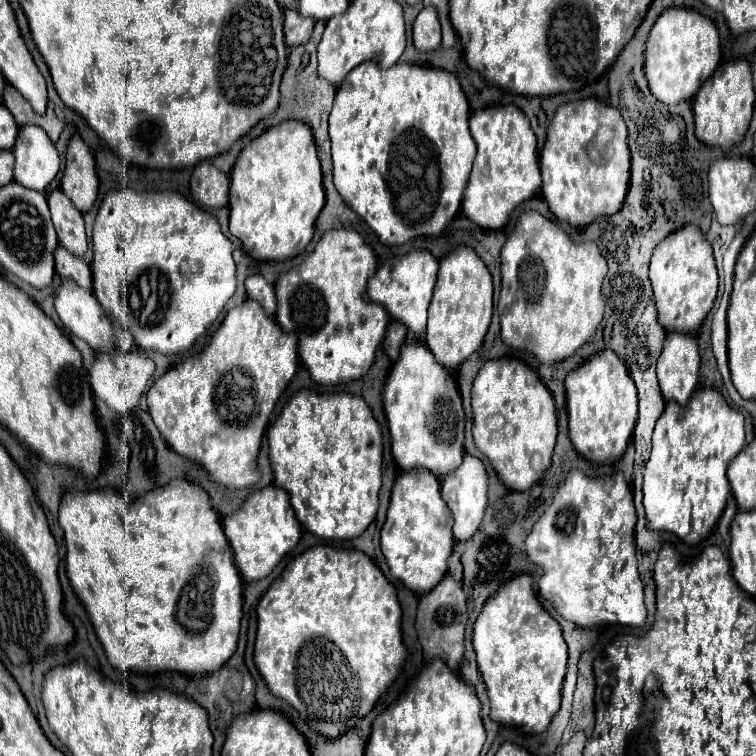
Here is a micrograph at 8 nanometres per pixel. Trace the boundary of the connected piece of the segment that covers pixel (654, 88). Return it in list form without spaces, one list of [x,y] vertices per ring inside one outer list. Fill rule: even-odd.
[[[667,8],[651,28],[645,48],[645,76],[651,92],[663,104],[691,100],[699,86],[715,72],[721,58],[715,24],[693,8]]]

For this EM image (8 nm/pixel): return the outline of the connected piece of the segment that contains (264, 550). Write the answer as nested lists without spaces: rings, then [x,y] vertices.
[[[265,486],[247,496],[233,514],[223,518],[223,530],[235,552],[235,564],[245,582],[265,578],[301,538],[301,524],[289,504],[289,494],[277,486]]]

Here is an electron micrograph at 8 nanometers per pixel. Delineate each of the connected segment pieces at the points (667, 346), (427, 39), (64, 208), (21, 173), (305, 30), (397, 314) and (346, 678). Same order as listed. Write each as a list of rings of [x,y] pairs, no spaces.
[[[667,332],[667,338],[663,342],[663,352],[657,360],[657,378],[665,400],[673,400],[681,406],[689,402],[693,390],[697,388],[697,378],[699,378],[699,346],[691,334]]]
[[[425,6],[413,24],[413,44],[417,50],[435,50],[441,44],[441,28],[433,6]]]
[[[53,190],[47,196],[47,202],[59,236],[59,244],[77,256],[83,256],[87,250],[83,214],[77,208],[73,208],[73,202],[61,190]]]
[[[39,126],[19,128],[17,142],[13,146],[15,154],[15,182],[25,188],[45,192],[49,182],[59,172],[59,154],[49,140],[47,132]]]
[[[285,10],[285,42],[287,46],[299,46],[305,44],[311,36],[315,20],[313,18],[305,18],[301,16],[297,10]]]
[[[413,250],[413,254],[393,256],[393,264],[385,260],[377,266],[377,272],[367,284],[367,296],[375,304],[381,304],[395,320],[401,320],[409,328],[409,332],[413,332],[413,338],[423,340],[427,326],[427,308],[433,296],[437,270],[437,258],[429,250]]]
[[[313,546],[299,554],[293,562],[287,564],[283,574],[269,586],[269,590],[263,594],[263,598],[257,604],[257,638],[255,638],[255,664],[267,682],[267,688],[287,704],[291,704],[301,718],[313,728],[315,732],[335,738],[341,732],[351,730],[359,724],[359,720],[375,706],[379,696],[387,690],[387,686],[397,678],[401,664],[405,660],[405,646],[401,642],[401,606],[397,602],[397,590],[391,586],[391,582],[383,576],[383,572],[373,564],[373,560],[359,552],[359,550],[343,550],[343,548],[331,548],[331,546]]]

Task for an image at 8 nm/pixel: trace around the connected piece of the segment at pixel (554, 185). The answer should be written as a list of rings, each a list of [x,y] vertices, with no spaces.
[[[597,98],[561,104],[549,124],[547,142],[539,158],[541,176],[543,176],[541,194],[547,200],[549,210],[557,216],[557,220],[583,228],[591,224],[597,216],[615,214],[621,208],[629,184],[629,160],[631,158],[627,148],[627,126],[617,108]]]

